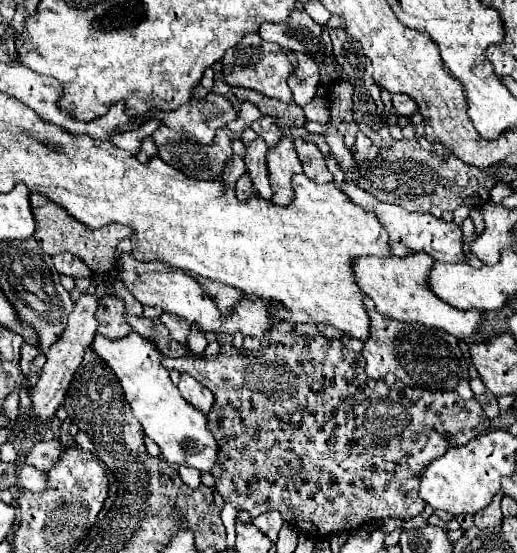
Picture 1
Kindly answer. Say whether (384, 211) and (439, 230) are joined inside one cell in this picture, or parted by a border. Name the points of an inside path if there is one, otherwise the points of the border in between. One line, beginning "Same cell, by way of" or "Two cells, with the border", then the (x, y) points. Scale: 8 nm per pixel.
Same cell, by way of (432, 228)

